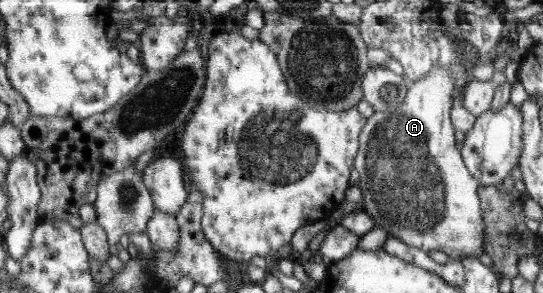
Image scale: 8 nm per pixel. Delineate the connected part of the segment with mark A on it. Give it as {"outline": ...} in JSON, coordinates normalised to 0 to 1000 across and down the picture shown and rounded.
{"outline":[[[807,229],[781,270],[751,294],[746,338],[711,379],[696,379],[678,406],[663,464],[665,505],[654,546],[661,590],[661,638],[672,717],[694,771],[718,792],[718,805],[786,860],[812,853],[831,887],[884,881],[895,863],[897,758],[888,720],[882,645],[886,625],[871,601],[843,512],[840,437],[831,406],[840,263],[825,229]]]}

